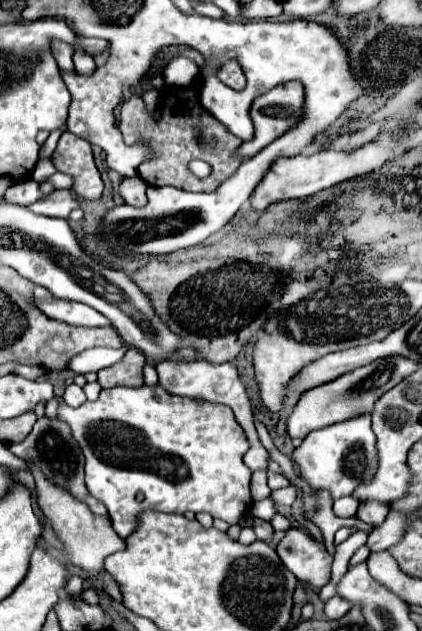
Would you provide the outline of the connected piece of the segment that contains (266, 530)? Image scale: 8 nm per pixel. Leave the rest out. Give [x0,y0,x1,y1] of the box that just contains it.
[253,519,273,541]

